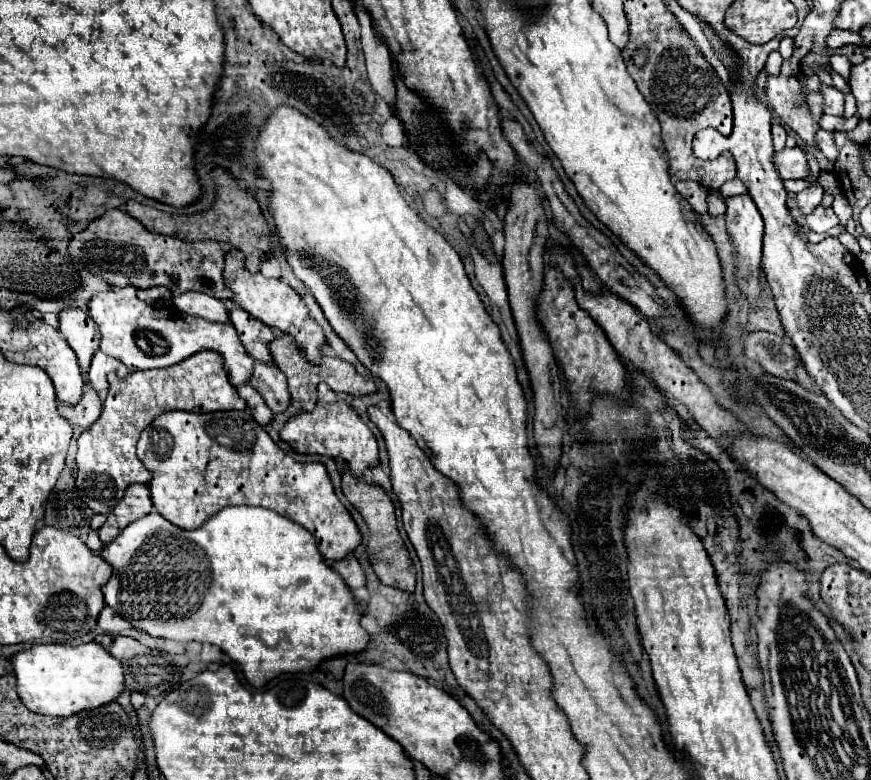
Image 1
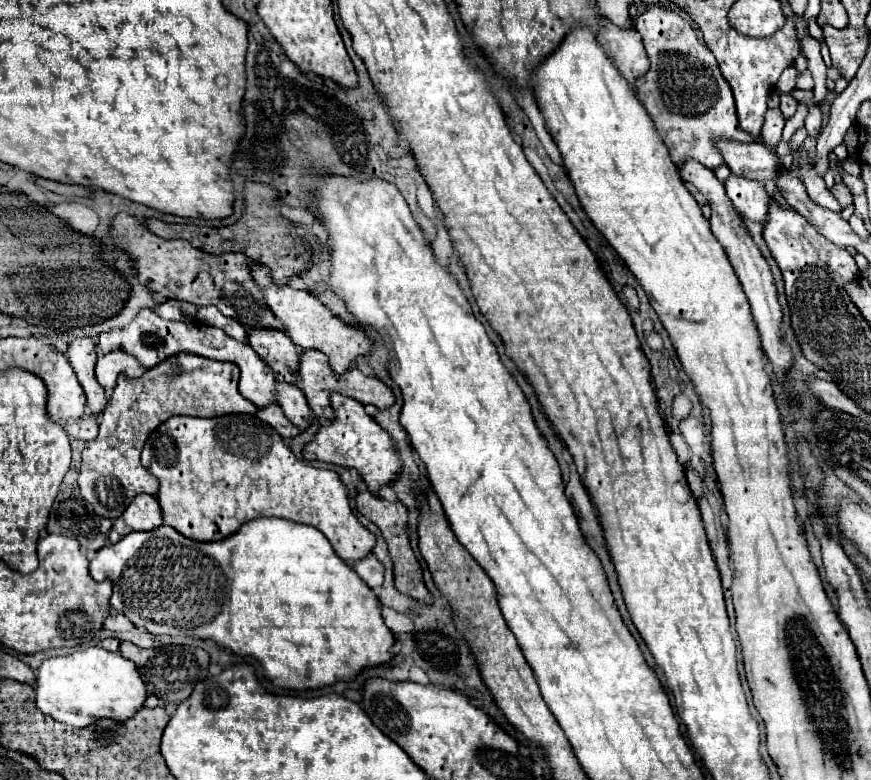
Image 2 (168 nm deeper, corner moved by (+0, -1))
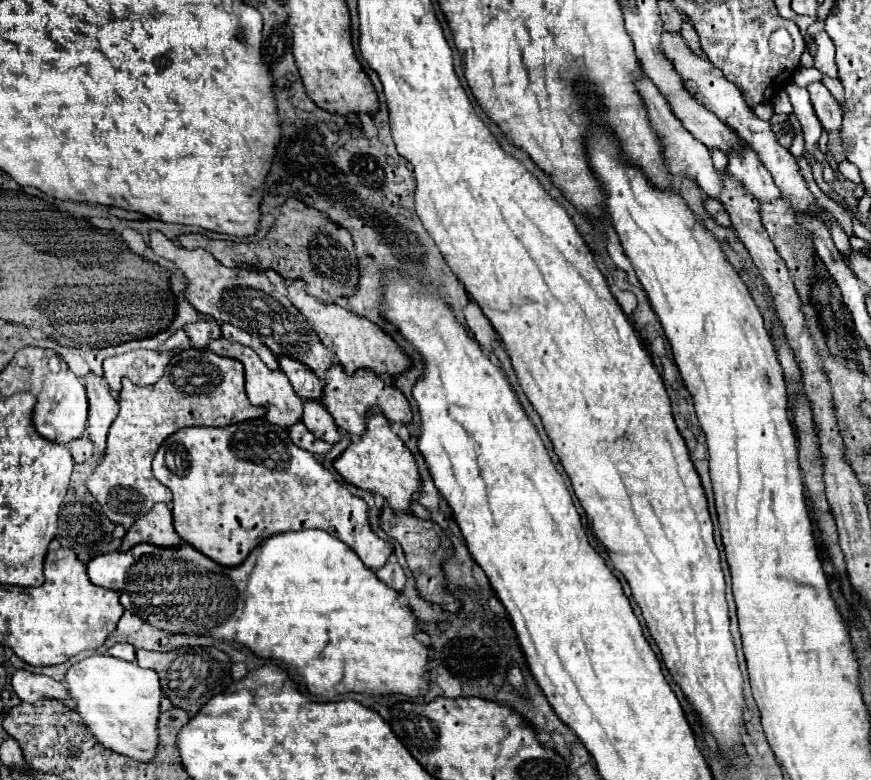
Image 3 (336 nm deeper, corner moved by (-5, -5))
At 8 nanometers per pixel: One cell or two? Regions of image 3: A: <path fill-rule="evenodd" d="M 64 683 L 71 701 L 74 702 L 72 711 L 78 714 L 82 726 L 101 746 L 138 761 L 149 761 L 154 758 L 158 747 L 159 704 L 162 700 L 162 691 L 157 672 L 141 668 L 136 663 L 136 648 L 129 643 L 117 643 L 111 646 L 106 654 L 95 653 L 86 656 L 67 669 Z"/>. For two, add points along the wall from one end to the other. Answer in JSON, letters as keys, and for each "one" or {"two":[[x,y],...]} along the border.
{"A":{"two":[[106,654],[127,661],[135,661]]}}

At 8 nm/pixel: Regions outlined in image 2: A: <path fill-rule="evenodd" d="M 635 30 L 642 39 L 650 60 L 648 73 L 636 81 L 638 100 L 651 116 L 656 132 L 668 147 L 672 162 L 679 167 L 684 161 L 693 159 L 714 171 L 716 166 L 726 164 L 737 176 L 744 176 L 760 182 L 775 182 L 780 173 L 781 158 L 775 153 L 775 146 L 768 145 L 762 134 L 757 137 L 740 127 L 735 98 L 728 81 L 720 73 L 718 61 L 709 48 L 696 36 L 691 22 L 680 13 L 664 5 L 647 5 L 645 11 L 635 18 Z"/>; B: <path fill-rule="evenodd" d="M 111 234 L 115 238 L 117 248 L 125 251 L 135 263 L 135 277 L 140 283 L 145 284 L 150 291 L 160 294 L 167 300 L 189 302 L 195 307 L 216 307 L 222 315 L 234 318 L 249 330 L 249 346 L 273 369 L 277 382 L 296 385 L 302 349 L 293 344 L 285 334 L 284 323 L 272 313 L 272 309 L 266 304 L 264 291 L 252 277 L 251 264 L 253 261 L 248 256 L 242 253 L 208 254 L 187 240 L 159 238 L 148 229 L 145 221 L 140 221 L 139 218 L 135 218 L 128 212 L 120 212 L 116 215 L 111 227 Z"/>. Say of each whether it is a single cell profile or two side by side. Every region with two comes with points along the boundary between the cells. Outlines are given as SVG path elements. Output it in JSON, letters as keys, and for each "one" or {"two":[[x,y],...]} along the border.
{"A":{"two":[[774,153],[762,142],[720,138],[714,144],[724,162]]},"B":{"two":[[249,331],[258,328],[284,331]]}}

